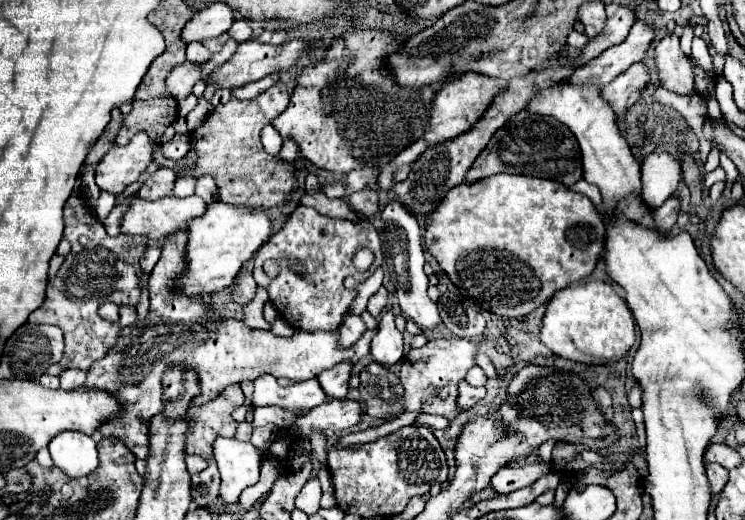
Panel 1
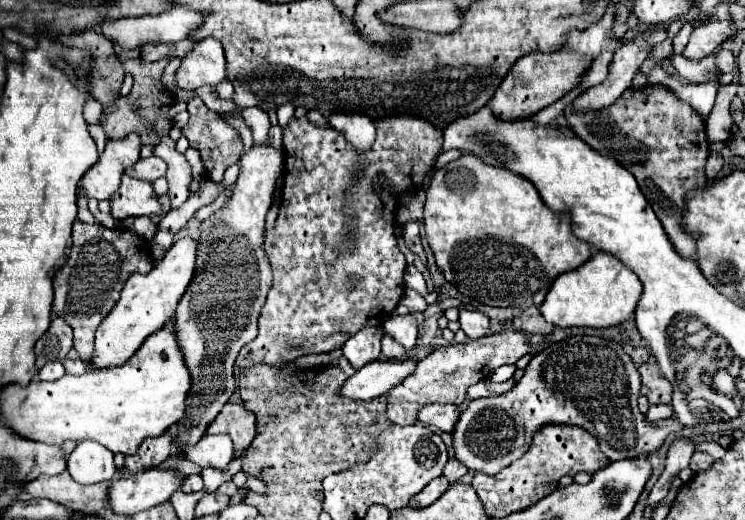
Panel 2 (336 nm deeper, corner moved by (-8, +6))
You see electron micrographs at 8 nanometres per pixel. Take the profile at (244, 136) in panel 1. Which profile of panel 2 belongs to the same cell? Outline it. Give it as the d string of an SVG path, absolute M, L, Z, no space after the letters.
M194 96L188 102L188 112L190 112L190 120L182 128L182 136L186 136L188 142L190 142L190 146L200 152L202 164L206 168L206 176L210 180L214 180L214 182L220 182L220 178L226 172L226 168L232 166L232 164L236 164L238 158L240 158L240 154L242 154L240 134L222 118L222 114L206 108L206 104L198 96Z

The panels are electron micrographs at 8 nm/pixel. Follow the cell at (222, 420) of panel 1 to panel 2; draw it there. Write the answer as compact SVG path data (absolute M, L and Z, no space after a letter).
M228 402L208 426L206 434L228 434L234 442L236 456L240 456L256 438L256 416L244 410L242 404Z

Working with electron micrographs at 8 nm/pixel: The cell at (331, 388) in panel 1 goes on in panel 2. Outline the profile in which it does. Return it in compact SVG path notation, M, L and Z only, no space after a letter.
M364 328L356 332L342 348L344 356L350 360L350 364L358 370L372 360L380 356L380 340L382 340L382 330L380 328Z

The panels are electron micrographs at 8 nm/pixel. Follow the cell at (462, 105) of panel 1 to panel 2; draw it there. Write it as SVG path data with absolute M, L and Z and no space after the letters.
M558 50L552 54L544 52L532 52L526 58L520 58L510 74L504 78L496 94L492 96L492 102L488 102L488 108L504 120L520 120L520 118L530 118L542 108L558 102L564 94L574 90L582 76L590 70L590 60L582 58L578 52L572 50Z

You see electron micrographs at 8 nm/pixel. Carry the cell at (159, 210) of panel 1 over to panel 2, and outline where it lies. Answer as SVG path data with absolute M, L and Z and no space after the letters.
M124 174L120 188L110 198L110 214L116 220L124 220L130 216L152 216L152 214L162 216L162 208L150 182L136 180Z

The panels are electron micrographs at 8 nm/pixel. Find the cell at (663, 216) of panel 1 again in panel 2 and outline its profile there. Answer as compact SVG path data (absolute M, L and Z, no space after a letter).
M710 152L708 162L706 162L706 176L710 180L714 180L720 170L722 170L722 156L720 156L720 152Z

